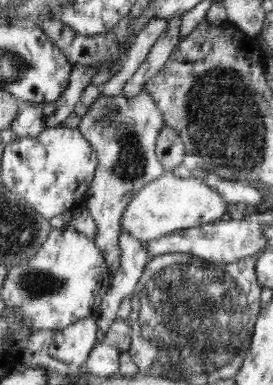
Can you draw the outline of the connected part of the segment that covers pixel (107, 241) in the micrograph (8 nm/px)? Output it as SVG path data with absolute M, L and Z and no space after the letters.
M123 89L116 95L100 94L88 106L88 111L80 116L78 129L97 155L94 179L90 180L88 195L83 202L96 225L94 246L114 273L122 260L119 230L122 211L130 203L130 198L164 171L155 152L158 135L164 125L161 111L156 109L151 97L140 97L138 93L138 97L128 98Z

